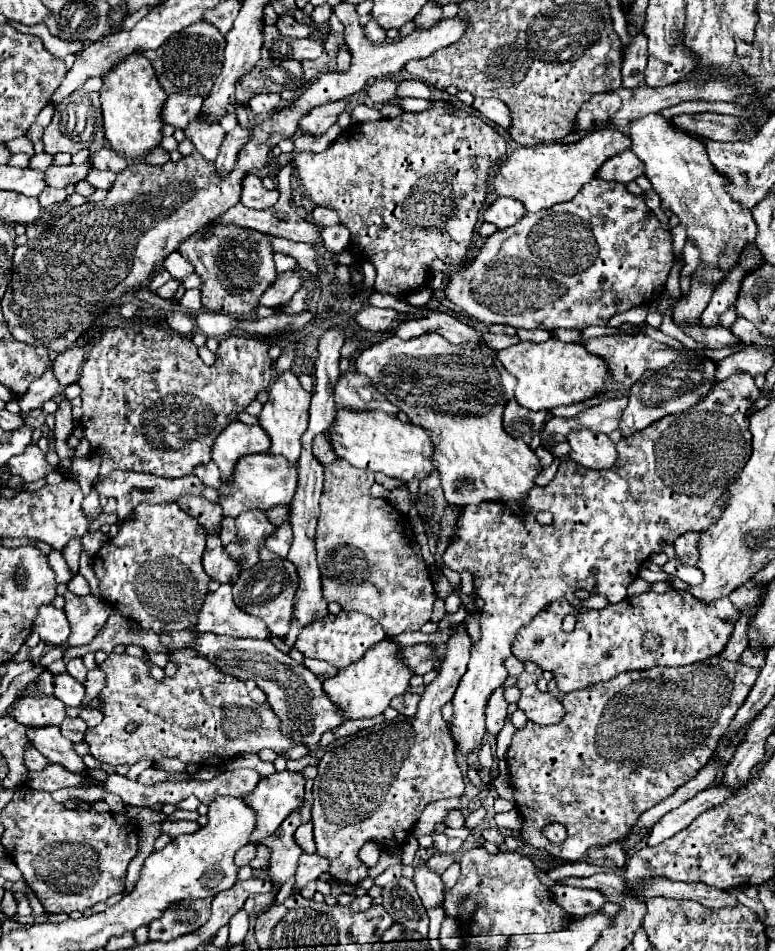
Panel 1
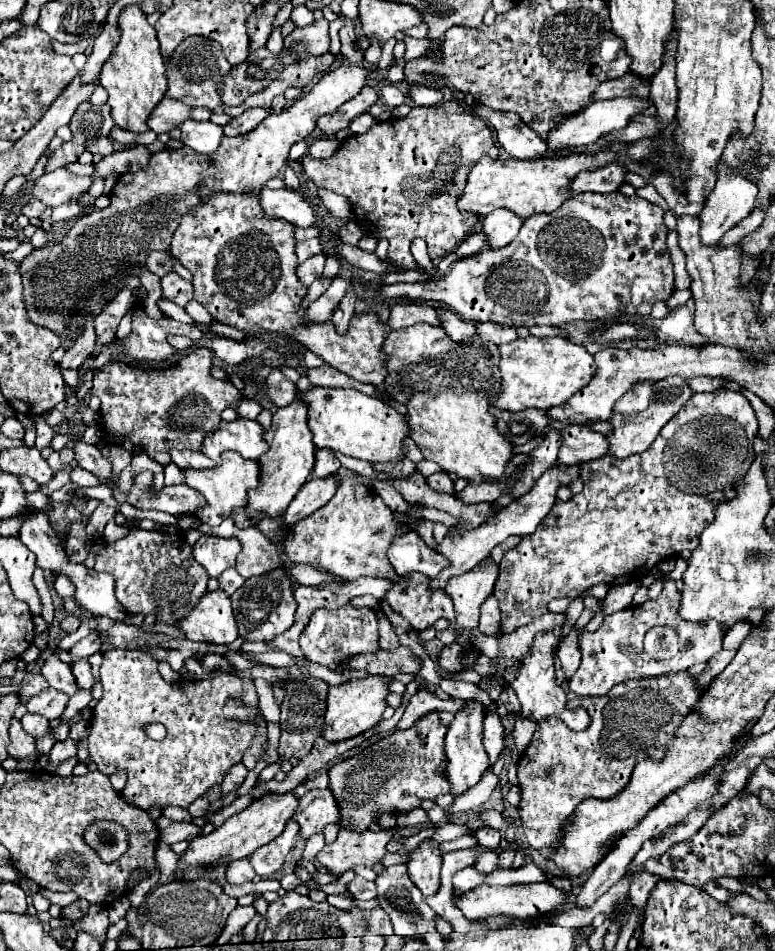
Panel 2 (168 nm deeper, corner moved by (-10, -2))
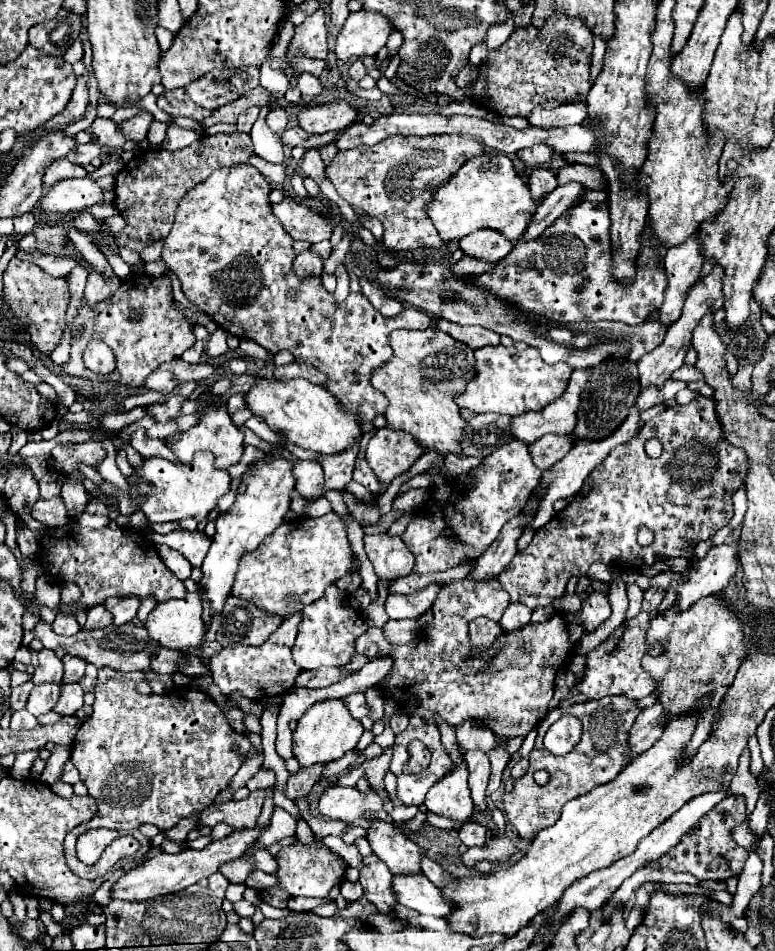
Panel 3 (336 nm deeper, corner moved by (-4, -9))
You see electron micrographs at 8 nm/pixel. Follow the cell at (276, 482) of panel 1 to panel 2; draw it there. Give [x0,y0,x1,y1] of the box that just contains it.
[181,452,257,526]

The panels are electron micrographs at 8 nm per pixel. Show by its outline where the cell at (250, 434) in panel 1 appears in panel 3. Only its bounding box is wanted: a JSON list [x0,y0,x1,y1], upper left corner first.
[169,407,243,469]

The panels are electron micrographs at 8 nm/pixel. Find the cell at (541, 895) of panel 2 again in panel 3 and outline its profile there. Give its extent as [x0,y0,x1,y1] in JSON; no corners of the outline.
[393,875,455,917]

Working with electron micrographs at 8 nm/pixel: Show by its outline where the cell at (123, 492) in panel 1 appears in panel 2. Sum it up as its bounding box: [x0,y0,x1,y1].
[71,466,97,486]

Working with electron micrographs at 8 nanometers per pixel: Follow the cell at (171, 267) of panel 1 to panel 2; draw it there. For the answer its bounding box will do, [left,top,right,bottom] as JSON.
[145,252,173,278]

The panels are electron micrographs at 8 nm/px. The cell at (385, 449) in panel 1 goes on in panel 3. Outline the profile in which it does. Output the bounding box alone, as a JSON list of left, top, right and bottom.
[247,379,363,453]

